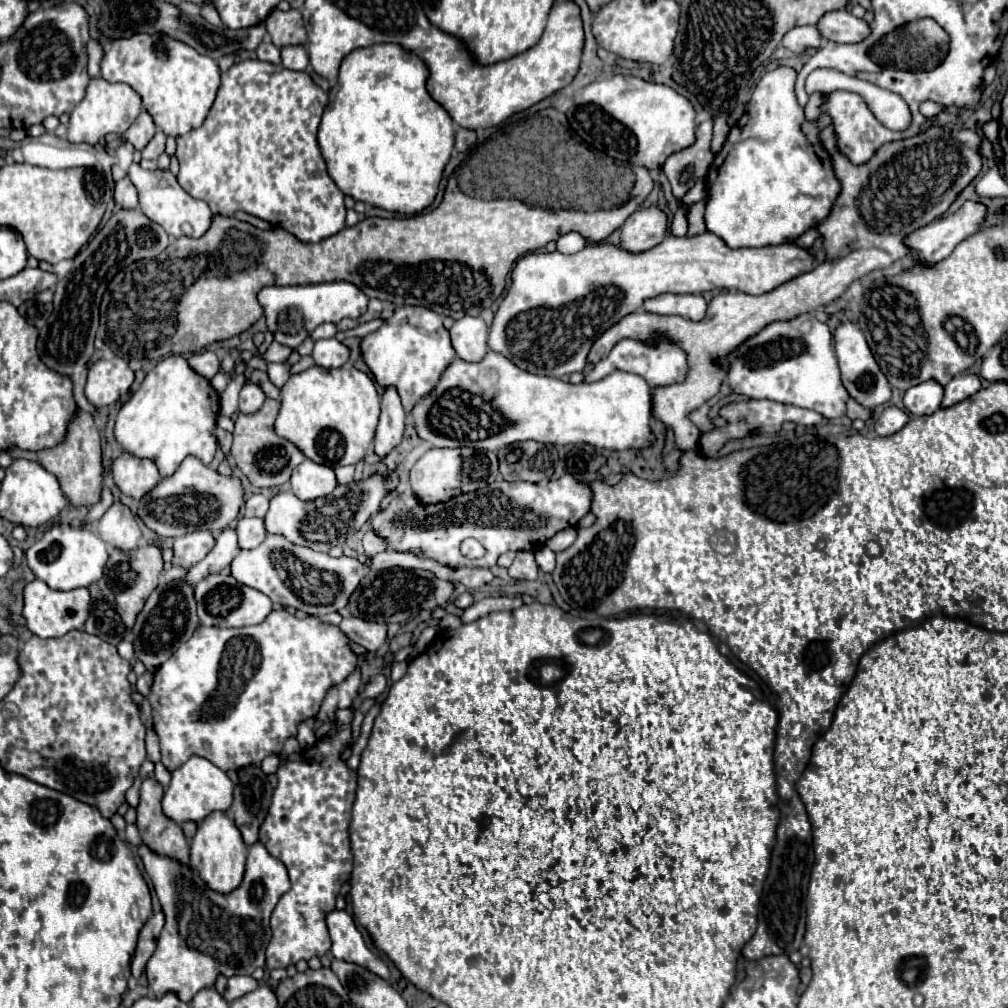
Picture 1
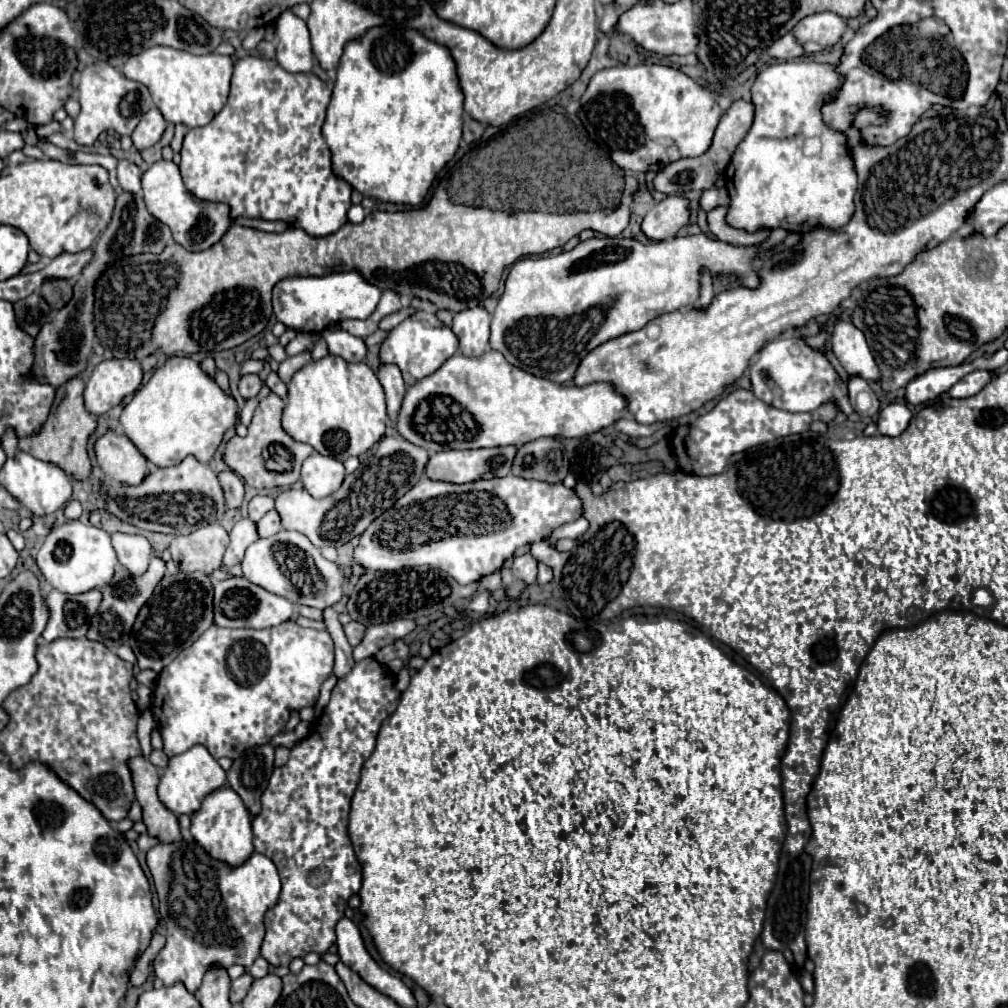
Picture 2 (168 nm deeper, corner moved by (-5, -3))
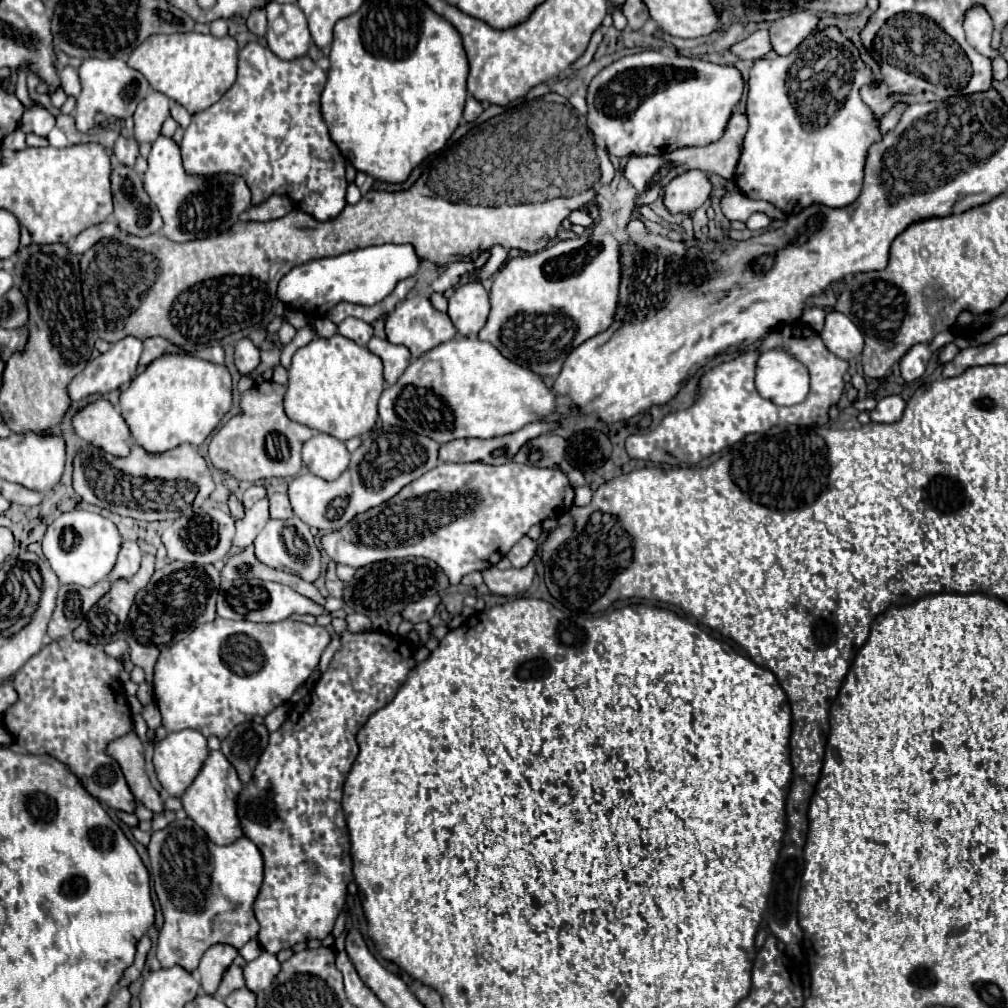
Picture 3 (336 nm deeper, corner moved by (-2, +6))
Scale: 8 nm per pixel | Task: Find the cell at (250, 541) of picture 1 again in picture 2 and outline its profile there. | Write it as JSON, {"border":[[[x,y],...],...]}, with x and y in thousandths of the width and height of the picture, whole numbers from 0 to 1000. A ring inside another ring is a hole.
{"border":[[[268,507],[258,517],[254,517],[254,529],[256,529],[256,533],[270,533],[278,525],[280,525],[280,521],[278,521],[278,515],[276,515],[274,507]]]}

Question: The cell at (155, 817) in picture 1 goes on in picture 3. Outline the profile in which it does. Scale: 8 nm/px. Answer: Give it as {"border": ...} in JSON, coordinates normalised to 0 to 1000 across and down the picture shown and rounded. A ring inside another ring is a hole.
{"border":[[[128,726],[120,732],[114,732],[106,738],[104,746],[114,752],[124,768],[124,774],[132,786],[132,790],[142,796],[154,808],[162,806],[162,794],[156,784],[150,780],[144,768],[144,754],[142,754],[142,736],[134,726]]]}

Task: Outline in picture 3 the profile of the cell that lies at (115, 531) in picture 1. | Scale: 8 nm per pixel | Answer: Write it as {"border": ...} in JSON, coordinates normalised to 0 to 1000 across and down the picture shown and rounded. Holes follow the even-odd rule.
{"border":[[[124,536],[122,542],[120,542],[116,560],[114,560],[114,563],[110,565],[110,569],[108,569],[108,575],[114,577],[114,575],[118,575],[118,573],[130,573],[130,571],[138,565],[140,552],[142,552],[142,548],[140,548],[138,540]]]}

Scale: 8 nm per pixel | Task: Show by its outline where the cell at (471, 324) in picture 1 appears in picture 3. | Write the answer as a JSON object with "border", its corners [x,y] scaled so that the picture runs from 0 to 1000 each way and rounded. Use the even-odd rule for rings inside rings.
{"border":[[[475,278],[451,284],[445,296],[445,313],[457,333],[471,333],[485,313],[485,292]]]}

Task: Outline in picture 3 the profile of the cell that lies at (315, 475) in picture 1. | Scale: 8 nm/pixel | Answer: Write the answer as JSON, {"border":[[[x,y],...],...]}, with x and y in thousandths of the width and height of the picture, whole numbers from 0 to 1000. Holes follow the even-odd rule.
{"border":[[[322,429],[313,431],[301,440],[301,460],[307,464],[307,468],[322,476],[336,474],[346,462],[346,454],[348,450],[342,444],[342,438]]]}

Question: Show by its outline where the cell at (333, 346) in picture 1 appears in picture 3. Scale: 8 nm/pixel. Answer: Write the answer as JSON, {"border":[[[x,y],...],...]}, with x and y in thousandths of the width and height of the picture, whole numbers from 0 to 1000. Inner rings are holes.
{"border":[[[346,313],[346,315],[342,315],[342,317],[336,321],[336,331],[348,335],[350,339],[354,339],[354,341],[358,341],[358,343],[364,343],[366,335],[370,333],[370,323],[364,321],[364,319],[360,319],[360,317],[356,317],[356,315]]]}

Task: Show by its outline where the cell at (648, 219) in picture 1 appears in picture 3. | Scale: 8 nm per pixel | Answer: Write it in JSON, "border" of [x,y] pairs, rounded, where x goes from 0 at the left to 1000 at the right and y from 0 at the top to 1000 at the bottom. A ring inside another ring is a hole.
{"border":[[[682,169],[670,175],[660,187],[660,204],[672,212],[689,210],[699,198],[703,198],[707,190],[707,183],[703,173],[697,169]]]}

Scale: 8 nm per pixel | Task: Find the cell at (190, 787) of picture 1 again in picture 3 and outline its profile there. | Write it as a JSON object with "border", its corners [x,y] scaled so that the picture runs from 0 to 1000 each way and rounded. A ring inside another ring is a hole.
{"border":[[[197,724],[168,726],[156,736],[152,758],[168,790],[180,790],[188,782],[195,764],[199,764],[199,756],[203,756],[203,744],[207,744],[205,734]]]}

